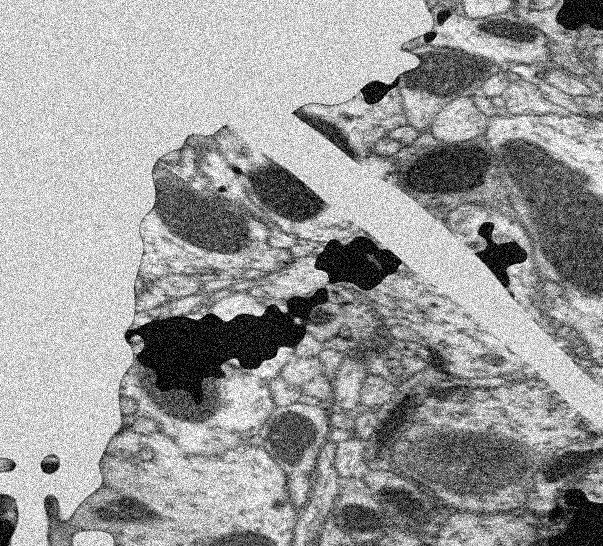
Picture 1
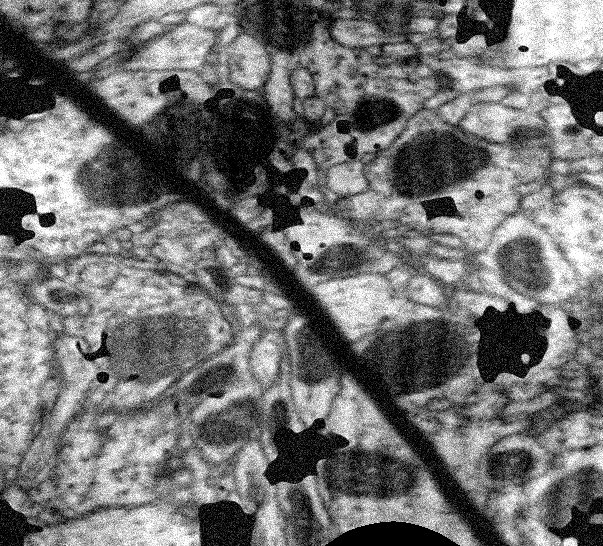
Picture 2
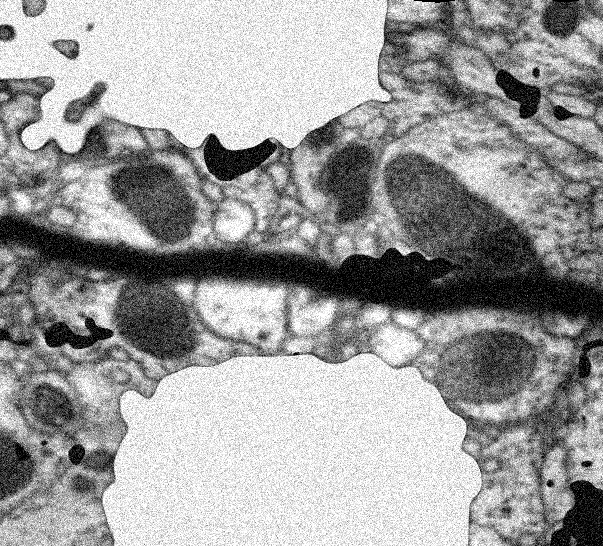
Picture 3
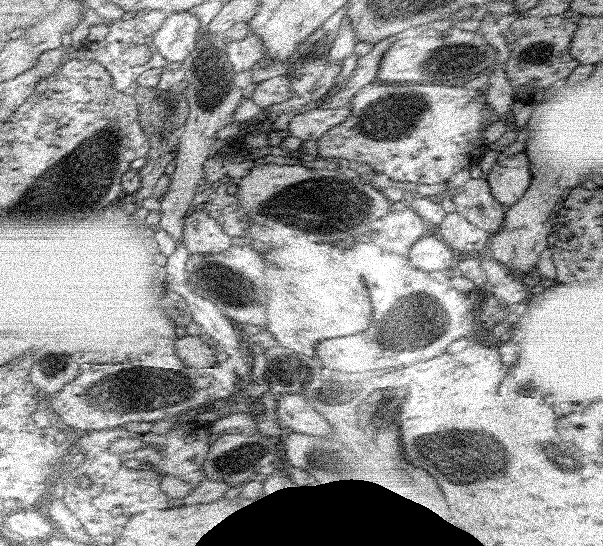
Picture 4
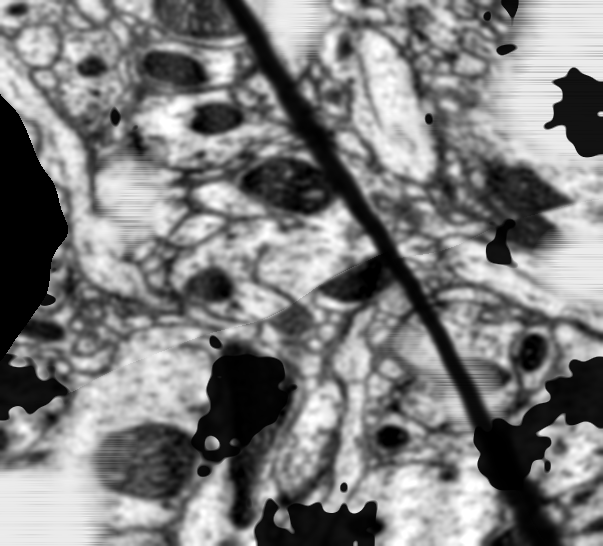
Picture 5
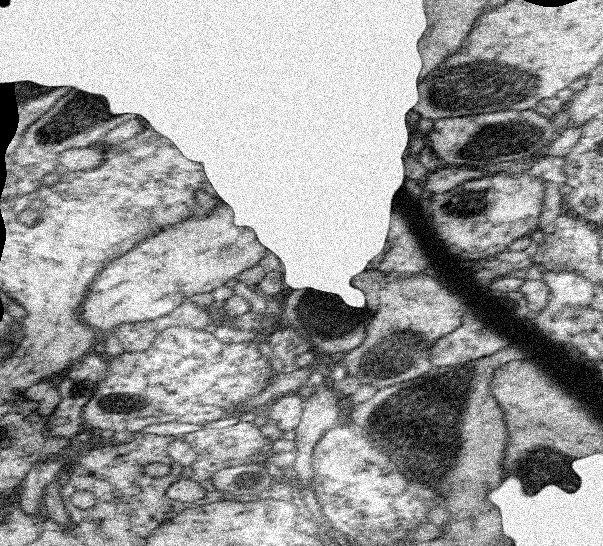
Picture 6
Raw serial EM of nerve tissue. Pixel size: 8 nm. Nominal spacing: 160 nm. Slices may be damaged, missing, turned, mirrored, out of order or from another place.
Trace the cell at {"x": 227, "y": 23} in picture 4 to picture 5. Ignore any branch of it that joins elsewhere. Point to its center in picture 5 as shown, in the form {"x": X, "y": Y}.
{"x": 352, "y": 10}

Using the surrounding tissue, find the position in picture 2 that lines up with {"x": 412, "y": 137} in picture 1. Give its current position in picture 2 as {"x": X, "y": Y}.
{"x": 289, "y": 89}

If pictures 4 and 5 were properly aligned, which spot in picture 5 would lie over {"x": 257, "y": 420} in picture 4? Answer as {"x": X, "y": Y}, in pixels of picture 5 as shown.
{"x": 367, "y": 394}

